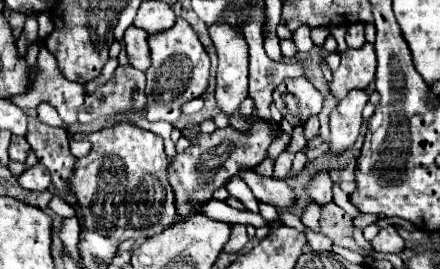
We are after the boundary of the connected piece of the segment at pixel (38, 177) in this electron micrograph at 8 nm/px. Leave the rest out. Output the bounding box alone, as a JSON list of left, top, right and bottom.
[18,163,50,191]

